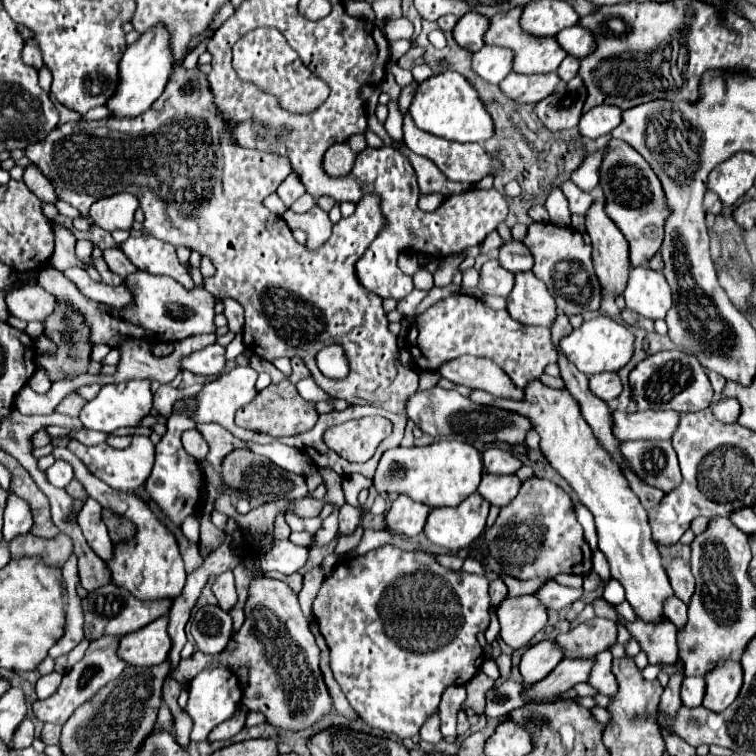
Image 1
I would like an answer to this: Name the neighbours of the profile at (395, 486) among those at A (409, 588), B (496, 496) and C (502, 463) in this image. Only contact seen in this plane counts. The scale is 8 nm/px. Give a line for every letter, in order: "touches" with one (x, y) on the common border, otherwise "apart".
A: apart
B: touches (479, 482)
C: touches (482, 461)

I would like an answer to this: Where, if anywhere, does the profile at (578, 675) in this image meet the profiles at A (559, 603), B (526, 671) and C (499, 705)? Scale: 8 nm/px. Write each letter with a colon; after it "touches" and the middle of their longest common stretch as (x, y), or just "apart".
A: apart
B: touches (548, 674)
C: touches (522, 696)

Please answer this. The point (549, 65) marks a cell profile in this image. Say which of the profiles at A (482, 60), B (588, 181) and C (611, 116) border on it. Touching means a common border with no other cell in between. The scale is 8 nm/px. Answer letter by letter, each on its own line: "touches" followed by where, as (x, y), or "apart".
A: touches (506, 49)
B: apart
C: apart

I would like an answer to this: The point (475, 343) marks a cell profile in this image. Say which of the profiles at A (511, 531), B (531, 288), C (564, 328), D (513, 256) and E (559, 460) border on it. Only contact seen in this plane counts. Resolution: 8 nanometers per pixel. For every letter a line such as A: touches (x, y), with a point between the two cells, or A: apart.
A: apart
B: touches (523, 323)
C: touches (552, 339)
D: apart
E: touches (530, 379)

